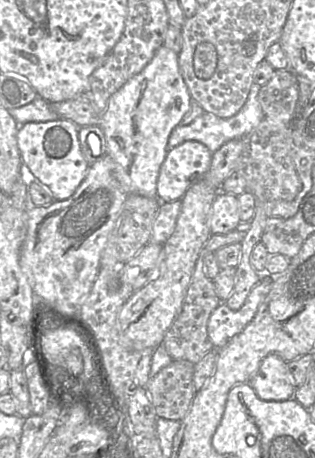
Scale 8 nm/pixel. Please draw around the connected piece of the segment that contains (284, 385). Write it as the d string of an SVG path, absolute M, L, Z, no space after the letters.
M266 356L257 371L249 380L257 396L265 401L285 401L292 399L296 386L287 363L280 356Z

